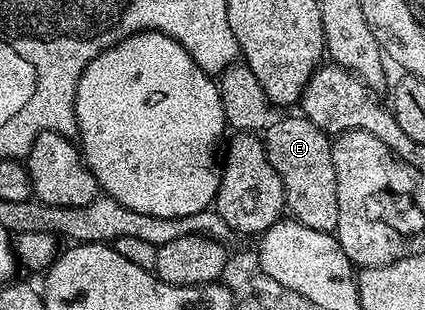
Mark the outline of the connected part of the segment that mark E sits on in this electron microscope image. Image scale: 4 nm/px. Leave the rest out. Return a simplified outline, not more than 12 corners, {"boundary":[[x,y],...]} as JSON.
{"boundary":[[304,116],[270,121],[267,160],[285,205],[319,232],[339,224],[333,144]]}

